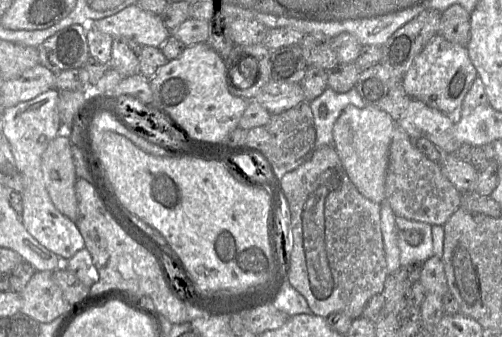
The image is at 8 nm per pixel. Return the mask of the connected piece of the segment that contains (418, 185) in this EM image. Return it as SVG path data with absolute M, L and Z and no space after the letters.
M397 124L389 149L385 179L385 202L396 217L441 225L460 207L462 193L445 177L438 163L426 158L412 143L412 139Z

